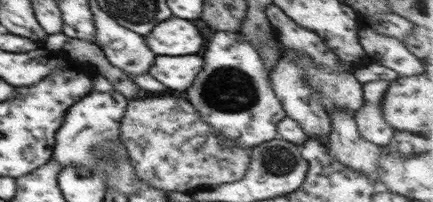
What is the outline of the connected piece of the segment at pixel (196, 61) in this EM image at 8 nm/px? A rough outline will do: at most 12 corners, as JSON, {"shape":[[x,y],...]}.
{"shape":[[200,54],[156,56],[149,74],[184,92],[202,72]]}

